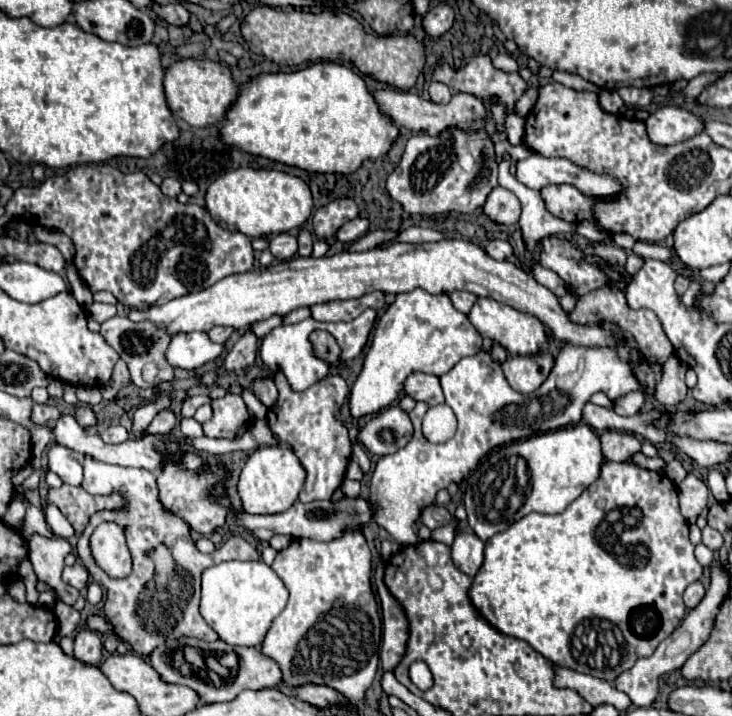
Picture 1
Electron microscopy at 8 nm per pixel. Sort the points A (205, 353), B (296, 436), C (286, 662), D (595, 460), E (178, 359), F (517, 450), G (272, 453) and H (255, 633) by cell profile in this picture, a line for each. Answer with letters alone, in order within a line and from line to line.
A E
B
C
D F
G
H

